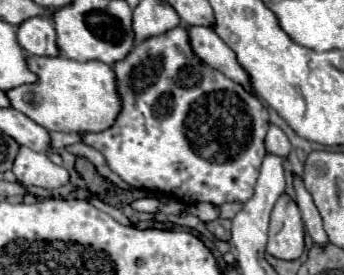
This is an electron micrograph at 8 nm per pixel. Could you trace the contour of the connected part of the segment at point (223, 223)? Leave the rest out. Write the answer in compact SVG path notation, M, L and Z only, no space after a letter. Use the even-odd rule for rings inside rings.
M215 219L215 221L211 221L211 223L207 223L207 227L209 227L209 231L215 235L215 237L219 237L219 239L229 239L229 221L227 219Z

